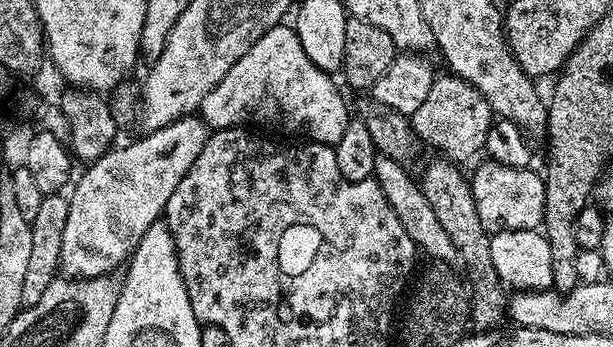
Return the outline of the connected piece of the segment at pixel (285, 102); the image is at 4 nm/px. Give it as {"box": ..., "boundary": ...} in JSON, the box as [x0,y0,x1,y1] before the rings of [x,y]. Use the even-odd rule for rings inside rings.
{"box":[200,24,352,146],"boundary":[[[279,24],[264,32],[264,36],[228,68],[224,80],[204,96],[200,117],[211,131],[259,122],[290,134],[303,134],[301,137],[311,142],[334,146],[340,136],[344,136],[344,128],[352,118],[346,115],[346,102],[330,78],[333,77],[327,71],[316,68],[316,64],[308,60],[308,52],[304,52],[304,44],[300,44],[293,25]]]}

